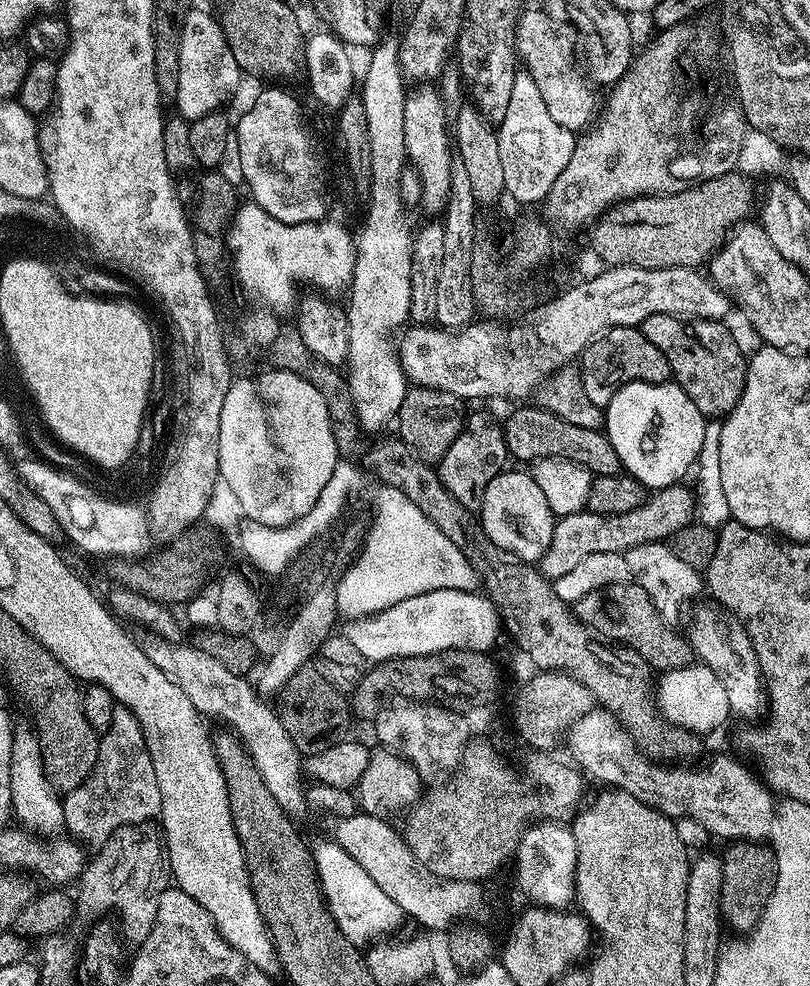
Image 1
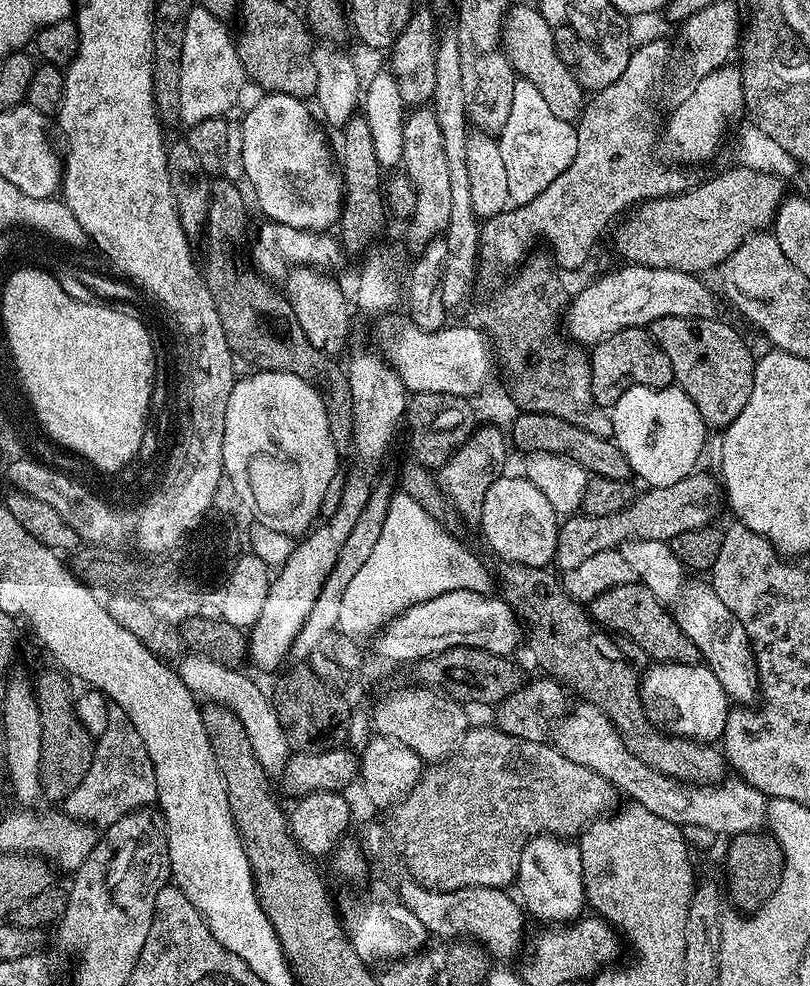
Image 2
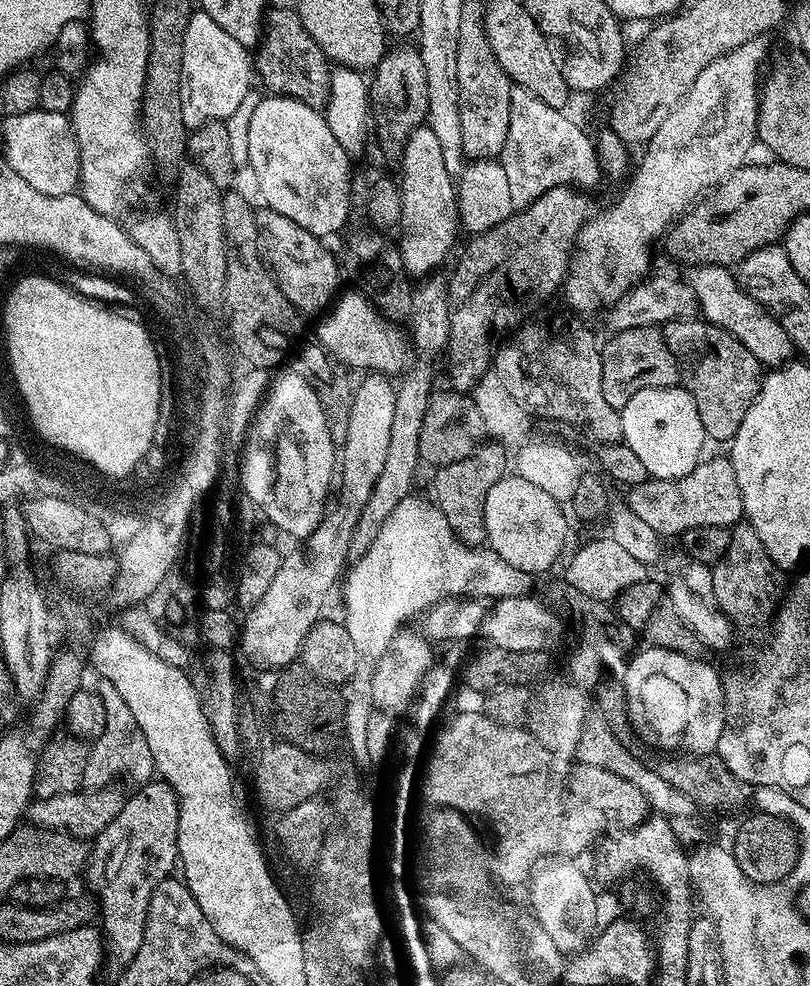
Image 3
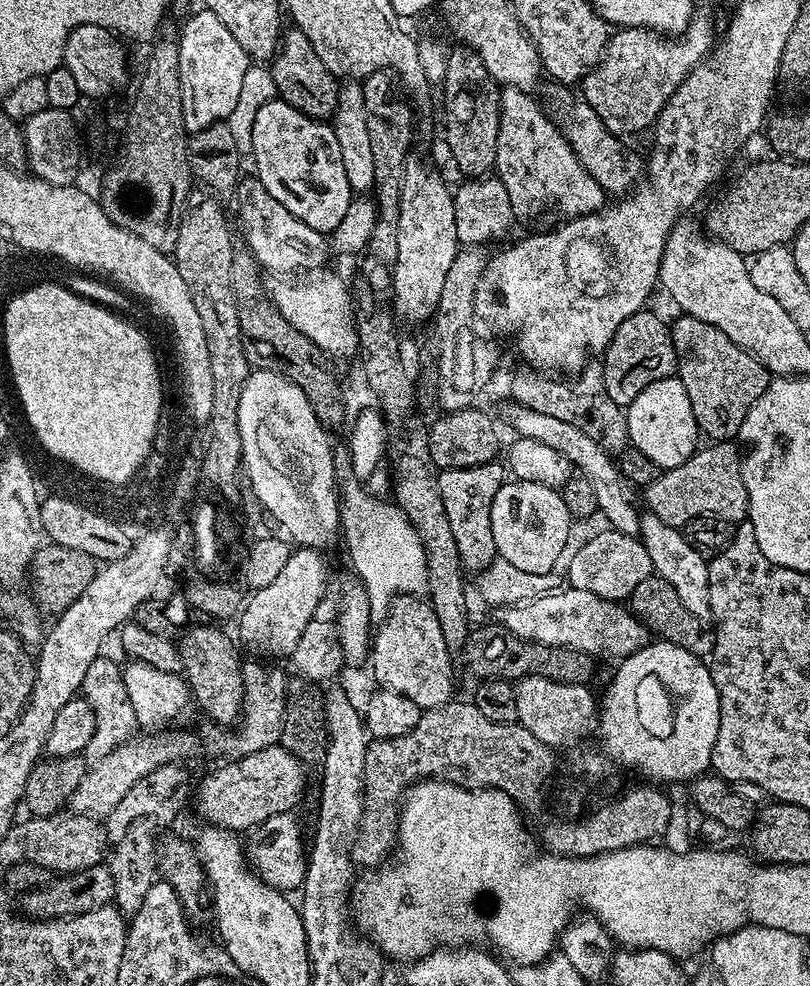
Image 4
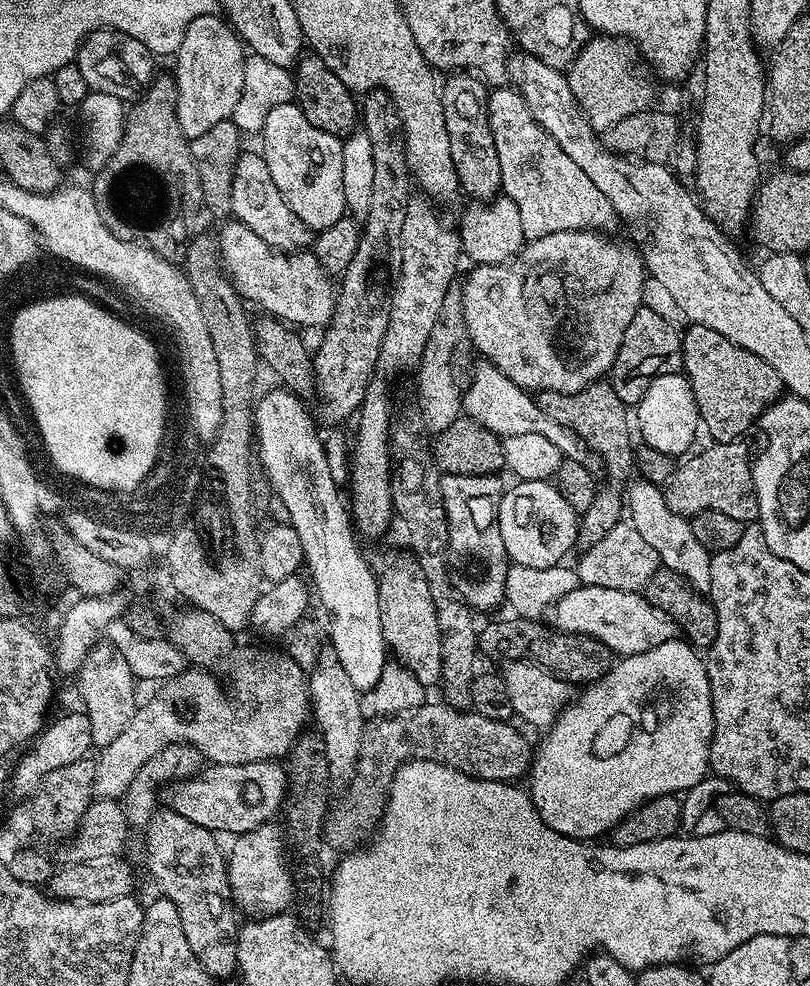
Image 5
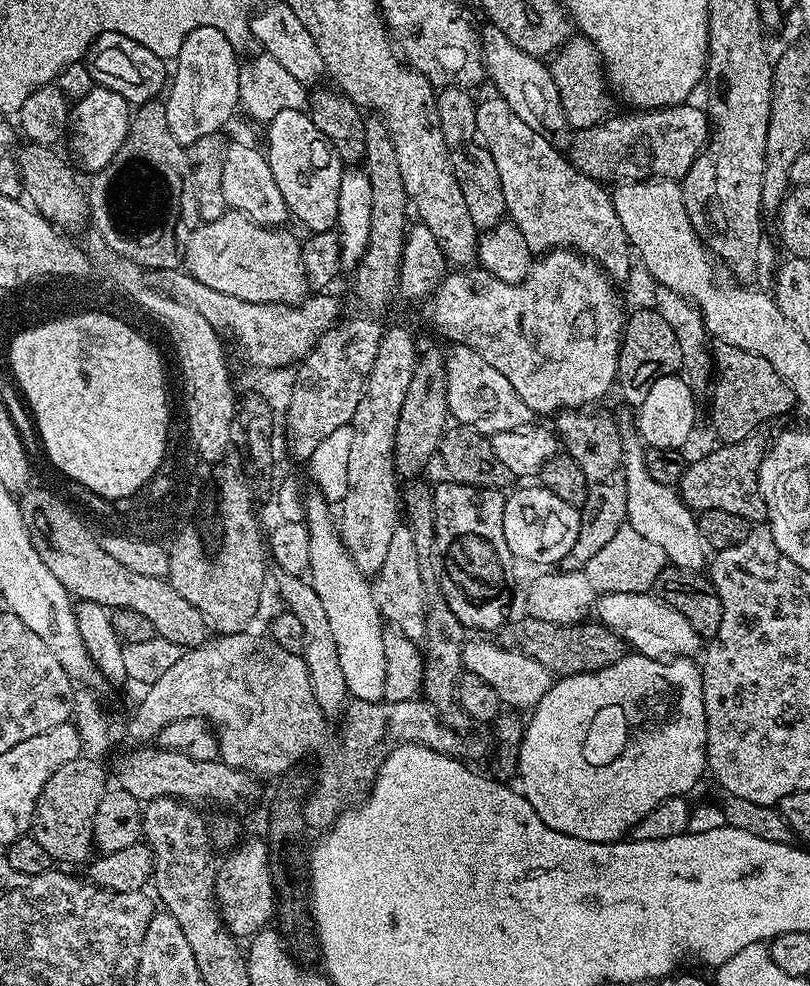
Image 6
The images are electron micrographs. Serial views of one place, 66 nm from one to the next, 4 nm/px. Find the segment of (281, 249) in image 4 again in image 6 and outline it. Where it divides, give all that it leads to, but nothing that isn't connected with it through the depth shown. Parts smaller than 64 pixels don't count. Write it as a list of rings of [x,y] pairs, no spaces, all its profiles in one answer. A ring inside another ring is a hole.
[[[235,142],[225,147],[222,162],[222,198],[231,211],[246,214],[263,228],[276,230],[290,220],[286,195],[280,191],[274,180],[267,155],[258,151],[257,147],[250,148]]]

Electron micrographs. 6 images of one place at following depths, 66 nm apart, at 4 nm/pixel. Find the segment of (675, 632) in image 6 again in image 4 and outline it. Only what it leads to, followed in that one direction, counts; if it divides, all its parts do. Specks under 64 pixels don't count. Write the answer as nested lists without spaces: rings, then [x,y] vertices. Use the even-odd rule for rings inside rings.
[[[561,587],[523,604],[505,607],[498,617],[499,623],[519,640],[533,640],[546,646],[573,648],[593,657],[616,656],[623,658],[645,648],[650,642],[648,627],[623,603],[600,598],[590,590]]]

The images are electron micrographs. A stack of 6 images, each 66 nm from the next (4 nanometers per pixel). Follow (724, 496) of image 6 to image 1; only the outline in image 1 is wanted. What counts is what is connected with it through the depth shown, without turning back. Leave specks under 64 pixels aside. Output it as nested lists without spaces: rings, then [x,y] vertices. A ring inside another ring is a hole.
[[[678,483],[671,484],[668,488],[653,491],[644,501],[644,505],[639,507],[638,510],[630,510],[630,514],[603,516],[585,510],[559,517],[553,523],[550,544],[546,546],[546,550],[540,555],[538,561],[540,575],[551,582],[562,578],[562,574],[567,574],[573,566],[578,566],[578,562],[582,562],[582,558],[586,558],[586,554],[614,554],[615,552],[623,554],[630,551],[631,548],[637,548],[643,544],[659,544],[671,541],[672,536],[678,534],[678,530],[682,530],[688,524],[693,523],[694,520],[696,497],[691,487],[684,487],[683,483]]]

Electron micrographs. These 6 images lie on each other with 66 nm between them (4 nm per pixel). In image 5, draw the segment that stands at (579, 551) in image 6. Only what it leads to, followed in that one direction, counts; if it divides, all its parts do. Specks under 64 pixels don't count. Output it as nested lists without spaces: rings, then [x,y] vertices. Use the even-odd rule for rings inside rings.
[[[607,379],[596,381],[586,386],[581,392],[542,392],[536,396],[536,405],[554,422],[560,422],[579,438],[592,452],[597,461],[604,463],[604,472],[608,475],[608,485],[597,491],[594,502],[590,502],[590,510],[582,513],[578,520],[578,544],[581,549],[594,546],[598,538],[606,538],[615,524],[621,523],[622,513],[626,508],[626,500],[622,489],[629,483],[634,472],[634,443],[628,433],[630,428],[629,409],[614,394],[611,383]]]

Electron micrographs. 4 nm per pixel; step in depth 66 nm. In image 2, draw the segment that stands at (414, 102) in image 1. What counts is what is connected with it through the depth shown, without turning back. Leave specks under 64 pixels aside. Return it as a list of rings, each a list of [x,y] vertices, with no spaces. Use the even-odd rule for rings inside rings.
[[[431,107],[414,108],[405,115],[401,158],[402,172],[413,184],[416,195],[414,213],[406,224],[408,240],[420,250],[437,239],[450,222],[450,173],[446,167],[446,150],[442,150],[442,129]]]

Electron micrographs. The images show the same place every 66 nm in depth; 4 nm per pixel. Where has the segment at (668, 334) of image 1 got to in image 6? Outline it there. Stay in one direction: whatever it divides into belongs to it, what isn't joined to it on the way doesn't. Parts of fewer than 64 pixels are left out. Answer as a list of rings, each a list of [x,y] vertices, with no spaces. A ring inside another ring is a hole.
[[[717,343],[714,348],[714,387],[712,396],[712,428],[716,431],[717,441],[720,444],[737,444],[740,439],[753,435],[752,431],[763,420],[772,420],[775,416],[784,416],[791,408],[794,408],[794,397],[790,386],[778,374],[766,358],[758,354],[750,354],[746,350],[738,350],[738,346]]]

